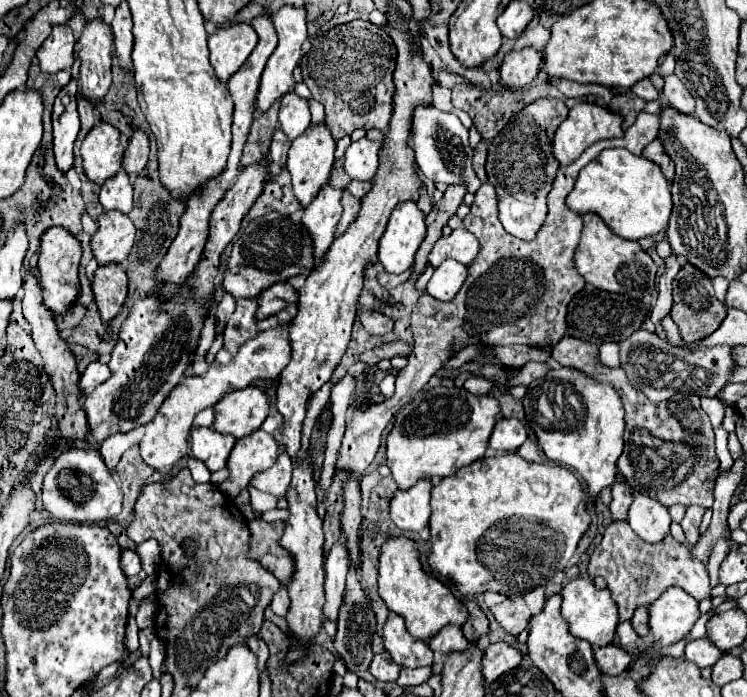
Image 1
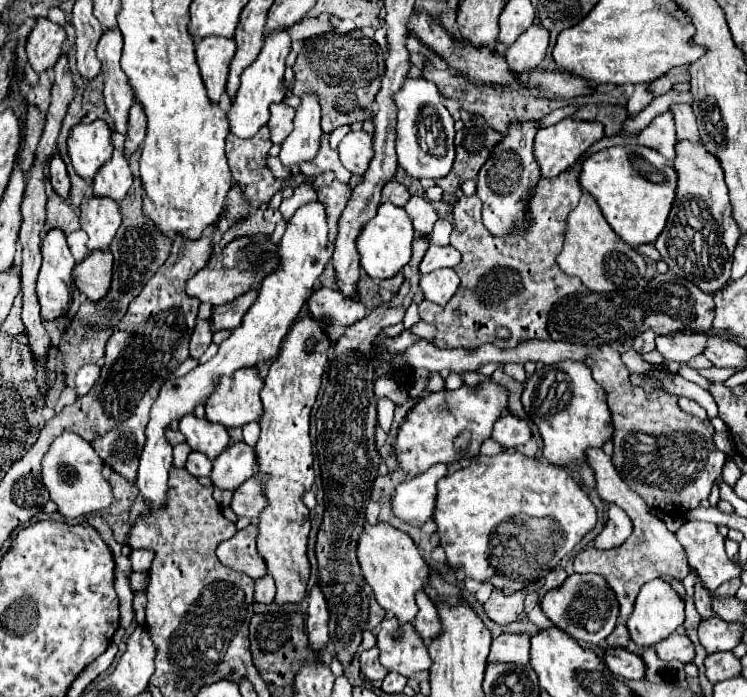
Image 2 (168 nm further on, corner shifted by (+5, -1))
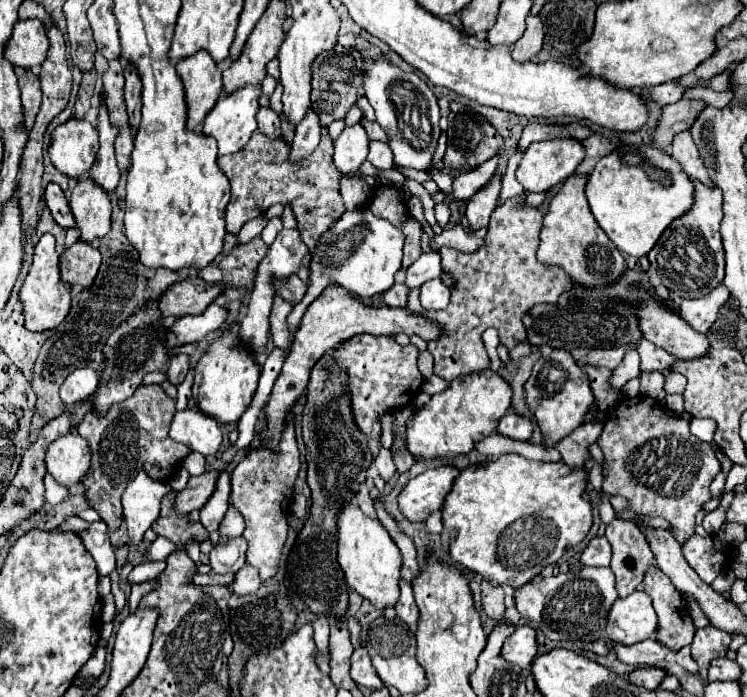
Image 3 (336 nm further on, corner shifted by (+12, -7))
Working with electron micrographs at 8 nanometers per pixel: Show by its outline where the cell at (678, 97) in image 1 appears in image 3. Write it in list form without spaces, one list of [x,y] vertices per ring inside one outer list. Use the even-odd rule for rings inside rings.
[[[682,131],[672,139],[672,157],[682,165],[682,169],[688,173],[690,179],[704,183],[710,189],[714,187],[714,183],[710,181],[710,177],[706,173],[706,167],[700,159],[698,147],[692,141],[690,131]]]

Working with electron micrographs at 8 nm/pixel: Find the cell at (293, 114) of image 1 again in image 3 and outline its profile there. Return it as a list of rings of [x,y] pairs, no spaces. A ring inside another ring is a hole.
[[[260,107],[260,111],[256,113],[256,121],[258,121],[258,129],[264,131],[264,135],[268,135],[270,139],[278,139],[282,135],[280,117],[270,107]]]

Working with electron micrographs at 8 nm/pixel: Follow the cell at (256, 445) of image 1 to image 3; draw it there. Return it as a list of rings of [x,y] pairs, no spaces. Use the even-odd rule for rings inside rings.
[[[206,471],[198,477],[190,477],[186,489],[176,493],[174,497],[174,511],[180,515],[188,515],[196,509],[202,509],[202,505],[214,493],[216,479],[218,479],[218,471]]]

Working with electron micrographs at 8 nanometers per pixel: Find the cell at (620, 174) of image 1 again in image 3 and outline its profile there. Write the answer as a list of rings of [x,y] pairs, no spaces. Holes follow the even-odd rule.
[[[626,145],[596,163],[588,175],[586,197],[598,225],[618,251],[640,259],[652,251],[674,219],[690,211],[694,203],[694,183],[666,151],[652,145]]]

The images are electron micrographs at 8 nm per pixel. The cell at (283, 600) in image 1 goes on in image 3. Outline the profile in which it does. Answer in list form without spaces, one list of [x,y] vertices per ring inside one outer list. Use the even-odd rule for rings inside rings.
[[[244,565],[240,571],[236,571],[236,575],[234,575],[236,579],[232,581],[232,591],[236,593],[236,595],[248,595],[248,593],[252,593],[252,591],[256,591],[258,589],[258,585],[260,585],[260,577],[258,577],[258,571],[256,571],[256,567],[252,567],[252,565]]]

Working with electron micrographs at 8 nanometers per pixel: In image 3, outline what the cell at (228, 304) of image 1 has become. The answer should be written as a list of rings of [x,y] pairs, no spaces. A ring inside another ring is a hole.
[[[178,355],[178,357],[170,359],[170,363],[168,363],[168,371],[166,371],[166,377],[168,377],[168,381],[170,381],[172,385],[180,385],[180,383],[184,381],[188,369],[190,369],[188,357],[186,357],[186,355]]]

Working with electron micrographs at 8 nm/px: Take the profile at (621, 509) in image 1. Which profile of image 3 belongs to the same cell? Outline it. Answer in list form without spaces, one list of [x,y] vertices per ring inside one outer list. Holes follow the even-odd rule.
[[[594,537],[580,555],[584,567],[608,567],[610,565],[610,543],[606,537]]]

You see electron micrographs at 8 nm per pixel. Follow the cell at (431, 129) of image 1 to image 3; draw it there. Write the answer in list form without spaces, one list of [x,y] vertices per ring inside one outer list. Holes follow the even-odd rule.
[[[362,57],[364,97],[376,111],[376,121],[388,133],[388,145],[394,153],[394,163],[424,171],[432,163],[436,141],[440,137],[440,109],[428,83],[416,73],[404,73],[384,57]]]

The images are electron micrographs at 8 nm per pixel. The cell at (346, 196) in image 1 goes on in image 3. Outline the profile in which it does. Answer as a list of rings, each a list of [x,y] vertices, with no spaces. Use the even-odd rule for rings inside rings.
[[[322,125],[320,145],[310,157],[298,163],[290,163],[290,143],[286,143],[284,139],[268,139],[258,129],[252,133],[252,139],[242,151],[218,157],[218,167],[232,185],[232,197],[226,205],[226,231],[238,235],[248,219],[266,213],[268,207],[278,203],[290,205],[298,219],[298,231],[302,241],[308,249],[314,249],[318,237],[346,211],[340,197],[342,175],[332,163],[332,151],[332,137]]]

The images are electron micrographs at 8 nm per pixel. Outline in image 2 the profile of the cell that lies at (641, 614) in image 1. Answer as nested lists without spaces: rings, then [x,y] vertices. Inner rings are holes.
[[[617,623],[617,627],[613,629],[613,633],[607,637],[607,645],[609,647],[627,647],[631,641],[629,633],[627,633],[627,625],[625,623]]]

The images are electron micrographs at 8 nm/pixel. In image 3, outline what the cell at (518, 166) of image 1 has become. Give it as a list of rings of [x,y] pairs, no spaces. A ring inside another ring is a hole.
[[[494,177],[484,189],[480,189],[466,207],[466,219],[472,231],[488,225],[488,217],[496,209],[496,201],[500,195],[500,177]]]

